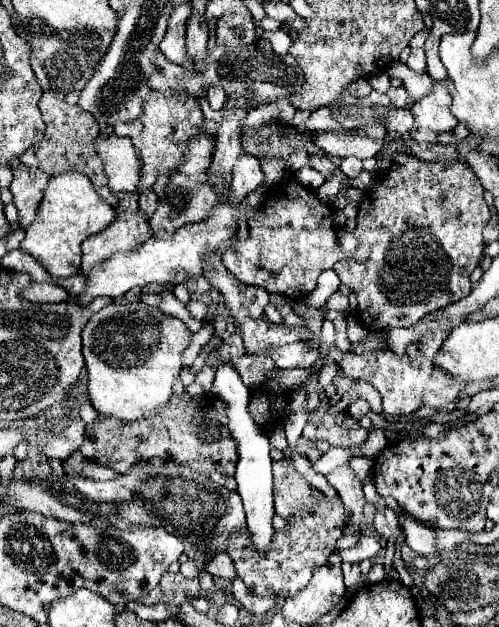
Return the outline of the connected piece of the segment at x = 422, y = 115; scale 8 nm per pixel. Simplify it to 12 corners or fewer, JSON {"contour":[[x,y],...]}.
{"contour":[[446,83],[410,107],[414,139],[436,143],[436,133],[454,131]]}

